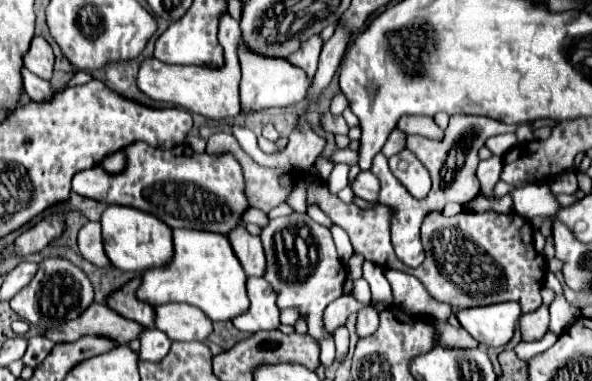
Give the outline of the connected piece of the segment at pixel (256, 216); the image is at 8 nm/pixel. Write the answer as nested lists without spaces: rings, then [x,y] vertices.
[[[249,208],[249,210],[243,214],[243,222],[245,222],[245,224],[247,224],[247,222],[253,222],[253,224],[257,224],[259,228],[265,228],[265,226],[269,224],[269,216],[267,216],[265,212],[261,212],[261,210]]]

